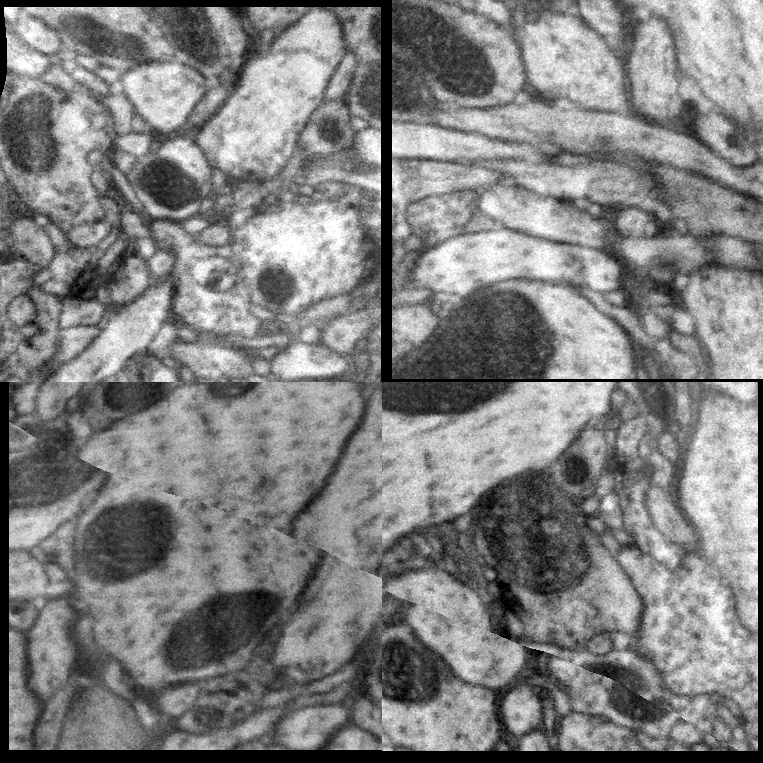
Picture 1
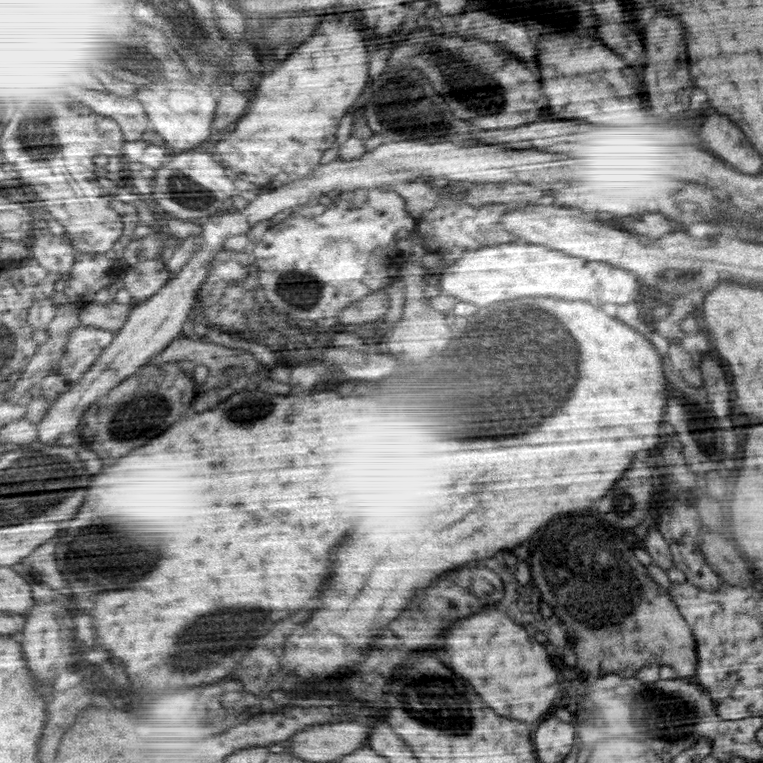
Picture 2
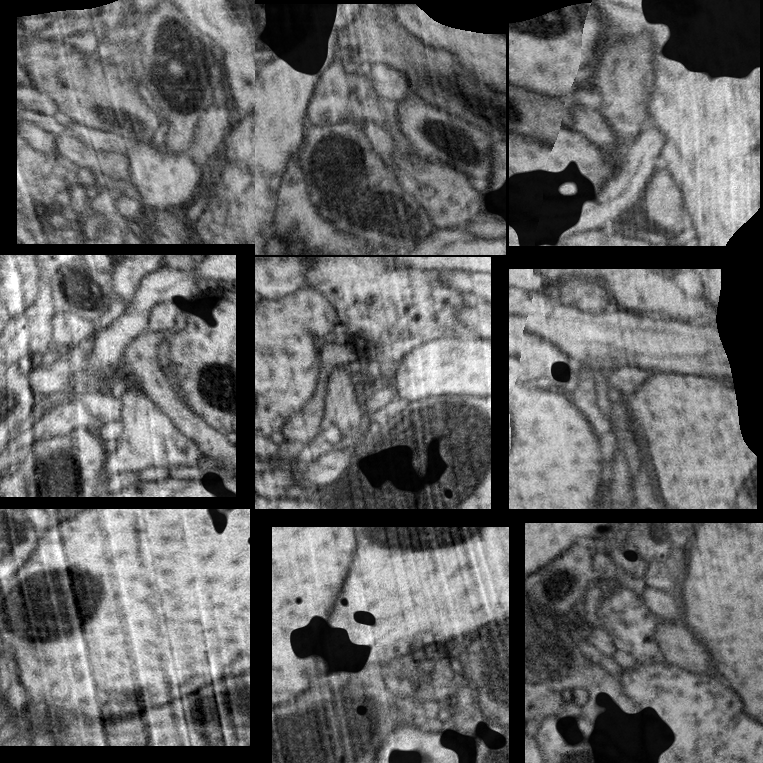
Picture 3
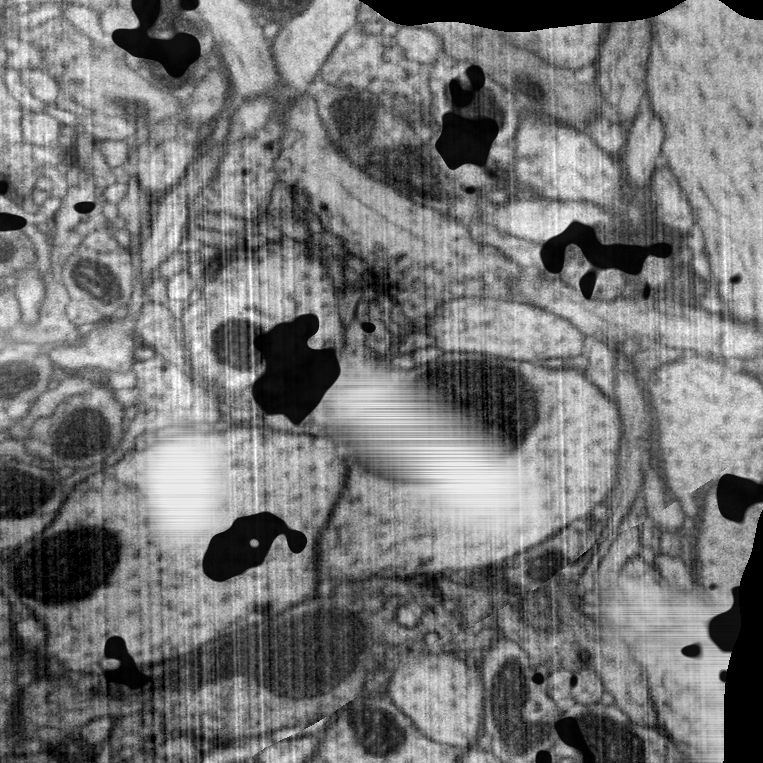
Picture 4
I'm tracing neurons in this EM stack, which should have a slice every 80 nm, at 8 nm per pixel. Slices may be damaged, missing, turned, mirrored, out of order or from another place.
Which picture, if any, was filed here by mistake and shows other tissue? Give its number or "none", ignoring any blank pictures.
none

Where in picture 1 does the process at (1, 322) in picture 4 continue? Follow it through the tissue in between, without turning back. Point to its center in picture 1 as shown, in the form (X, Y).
(32, 241)

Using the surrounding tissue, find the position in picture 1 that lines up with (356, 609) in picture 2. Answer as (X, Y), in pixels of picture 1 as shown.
(356, 591)

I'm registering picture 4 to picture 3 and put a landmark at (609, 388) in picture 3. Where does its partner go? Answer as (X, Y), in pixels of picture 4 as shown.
(619, 368)

